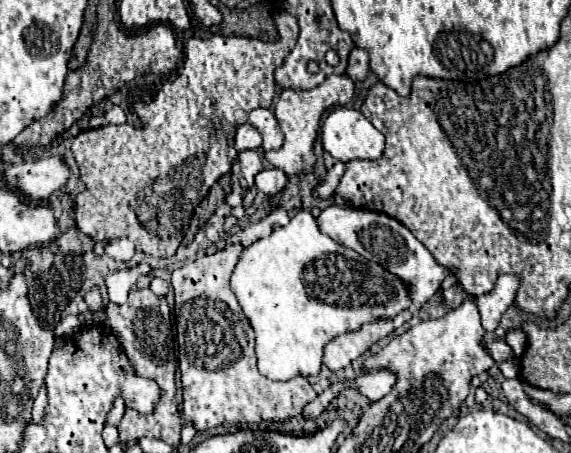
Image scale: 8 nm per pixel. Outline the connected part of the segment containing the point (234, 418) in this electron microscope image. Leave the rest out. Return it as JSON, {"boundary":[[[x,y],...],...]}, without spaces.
{"boundary":[[[232,244],[214,254],[204,254],[172,272],[172,288],[176,292],[178,366],[184,386],[182,412],[198,432],[216,426],[286,422],[300,416],[302,408],[316,398],[314,388],[302,376],[288,382],[272,382],[256,370],[254,330],[230,288],[230,274],[242,250],[244,246]]]}

